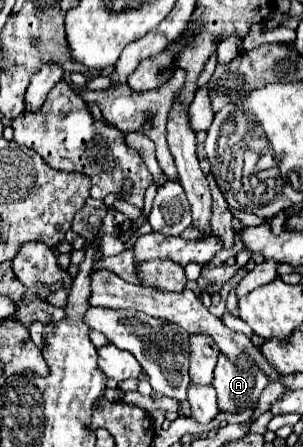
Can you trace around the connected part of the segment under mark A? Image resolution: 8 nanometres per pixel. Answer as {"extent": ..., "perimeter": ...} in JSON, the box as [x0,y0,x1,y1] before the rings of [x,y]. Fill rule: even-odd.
{"extent":[212,355,268,413],"perimeter":[[[220,355],[212,385],[218,393],[220,411],[242,413],[254,407],[262,389],[268,385],[268,379],[252,361],[244,359],[244,365],[240,365]]]}

